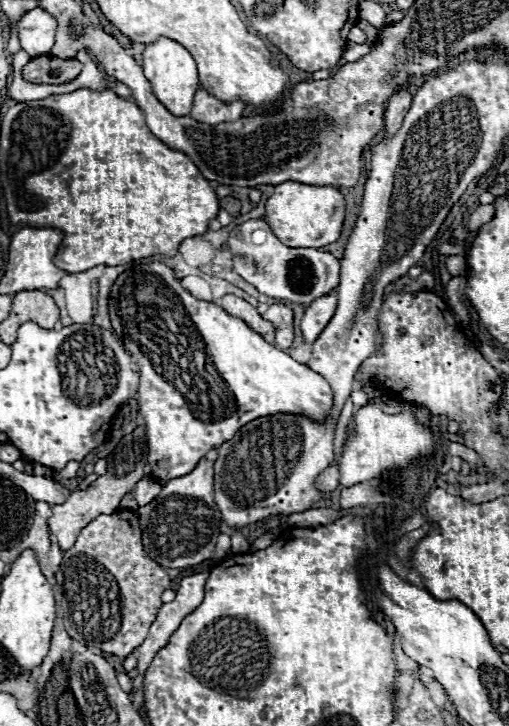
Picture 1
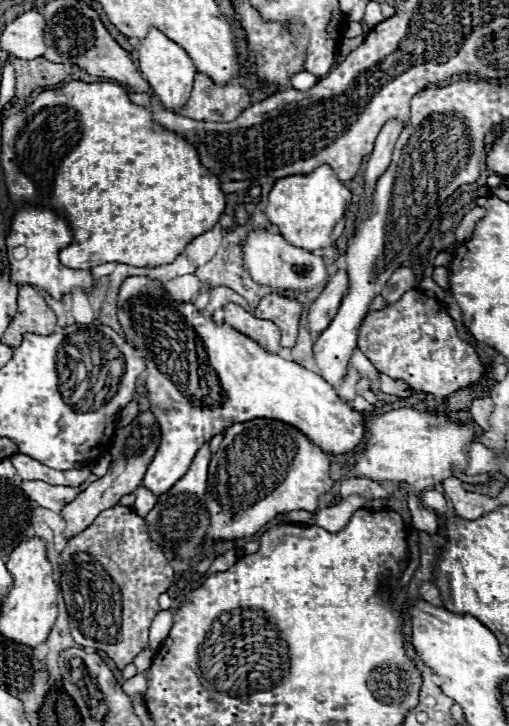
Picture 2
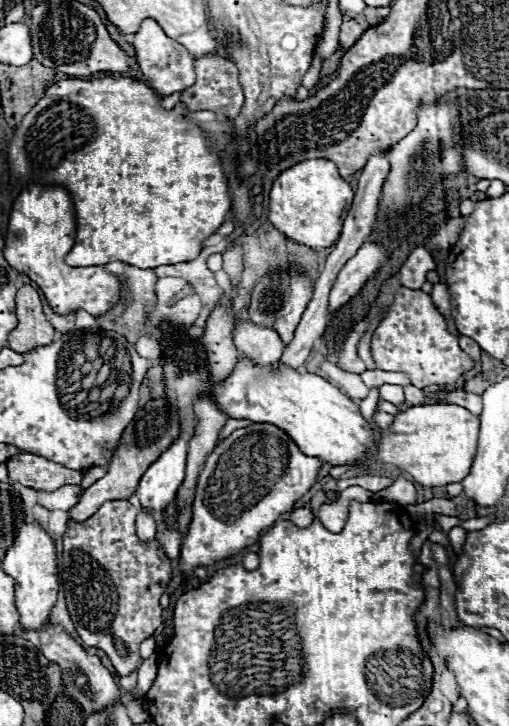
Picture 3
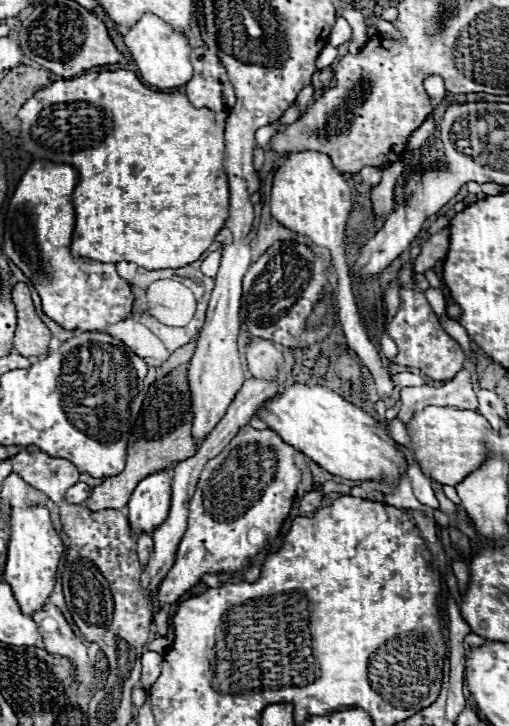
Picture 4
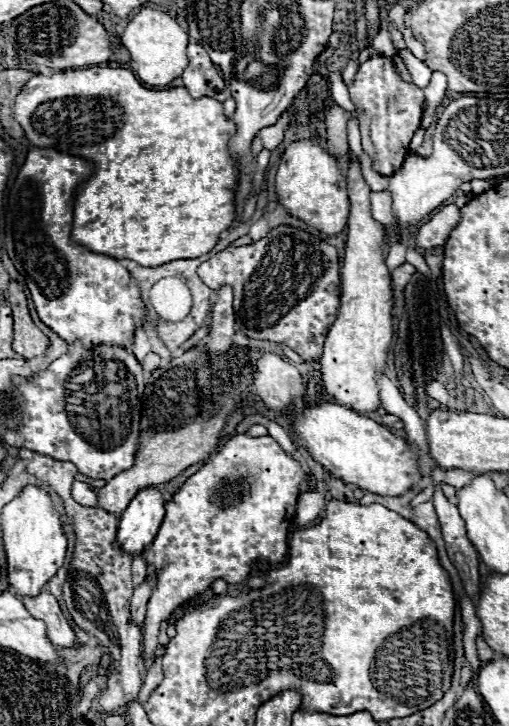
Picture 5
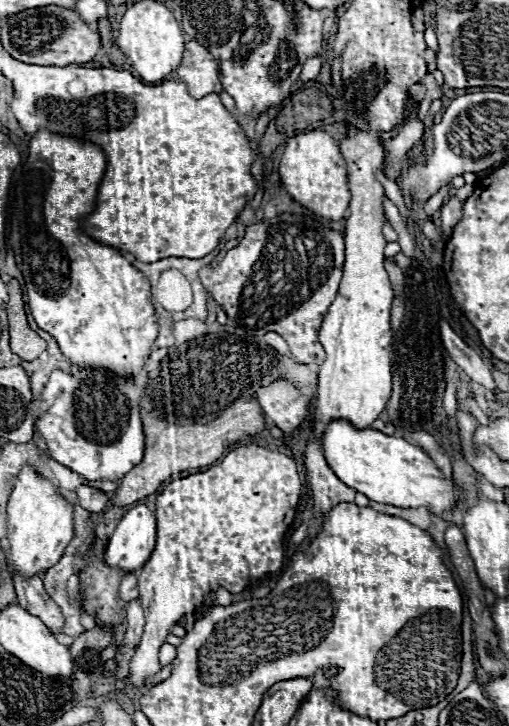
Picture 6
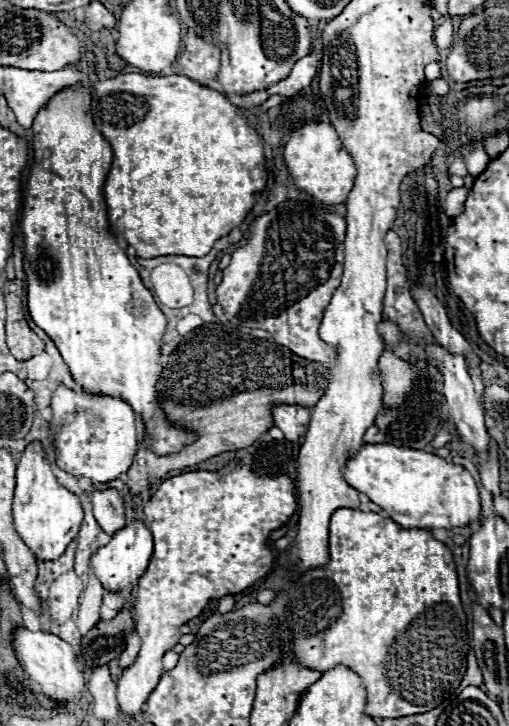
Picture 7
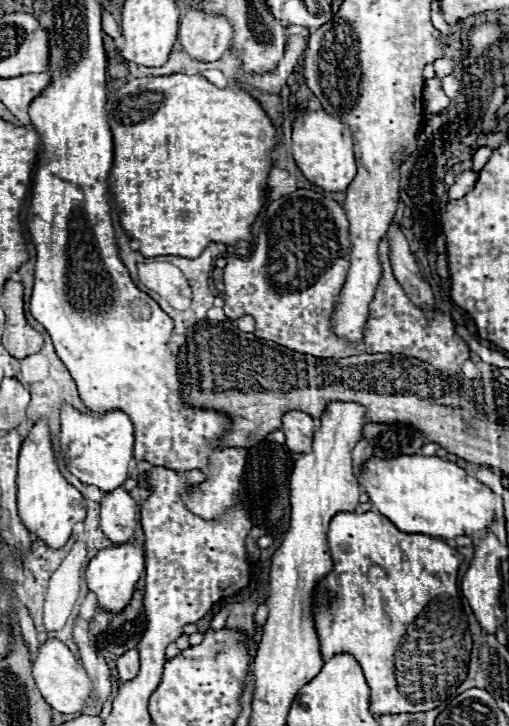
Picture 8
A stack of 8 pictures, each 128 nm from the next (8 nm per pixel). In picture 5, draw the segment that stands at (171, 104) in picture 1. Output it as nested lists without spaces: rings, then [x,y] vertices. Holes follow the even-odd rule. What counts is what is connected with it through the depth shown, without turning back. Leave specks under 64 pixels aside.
[[[142,6],[140,12],[136,12],[132,16],[132,20],[128,22],[120,40],[128,48],[128,52],[132,56],[132,64],[134,64],[140,80],[150,86],[170,84],[188,66],[188,56],[186,56],[188,34],[186,34],[186,30],[174,18],[170,18],[166,12],[162,12],[158,8]]]

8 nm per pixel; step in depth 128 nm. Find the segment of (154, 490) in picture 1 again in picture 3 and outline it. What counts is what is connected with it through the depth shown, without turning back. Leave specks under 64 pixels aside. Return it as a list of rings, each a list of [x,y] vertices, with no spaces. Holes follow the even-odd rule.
[[[140,510],[138,512],[138,518],[136,518],[136,534],[142,542],[150,542],[156,534],[156,522],[152,518],[152,514]]]

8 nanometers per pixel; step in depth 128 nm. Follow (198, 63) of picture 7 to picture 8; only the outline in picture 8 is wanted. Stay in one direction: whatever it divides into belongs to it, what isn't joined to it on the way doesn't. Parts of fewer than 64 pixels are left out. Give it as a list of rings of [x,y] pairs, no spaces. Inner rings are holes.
[[[190,8],[180,18],[178,40],[182,48],[202,62],[214,62],[230,48],[234,28],[226,16],[210,16],[204,10]]]

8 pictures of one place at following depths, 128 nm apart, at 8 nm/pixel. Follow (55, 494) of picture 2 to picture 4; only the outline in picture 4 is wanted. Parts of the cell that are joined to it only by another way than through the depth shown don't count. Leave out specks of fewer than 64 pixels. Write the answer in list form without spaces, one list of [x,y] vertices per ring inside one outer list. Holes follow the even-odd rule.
[[[78,482],[78,484],[74,484],[72,488],[68,488],[68,492],[66,492],[66,500],[68,500],[70,504],[84,504],[84,502],[88,500],[90,492],[92,492],[92,488],[90,488],[88,484]]]

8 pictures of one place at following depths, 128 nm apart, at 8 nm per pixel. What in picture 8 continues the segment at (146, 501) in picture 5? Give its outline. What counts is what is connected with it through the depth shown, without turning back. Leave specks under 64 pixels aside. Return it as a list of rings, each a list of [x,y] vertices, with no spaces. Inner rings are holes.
[[[130,542],[130,544],[120,544],[120,546],[114,546],[114,548],[100,550],[90,560],[84,578],[86,578],[88,590],[96,594],[98,608],[106,610],[108,614],[120,614],[128,606],[128,602],[132,600],[132,594],[136,590],[136,584],[140,580],[142,570],[144,570],[142,550],[138,548],[136,542]]]

